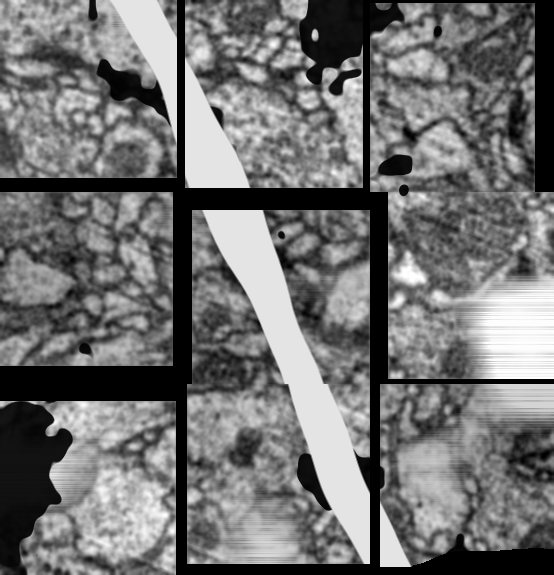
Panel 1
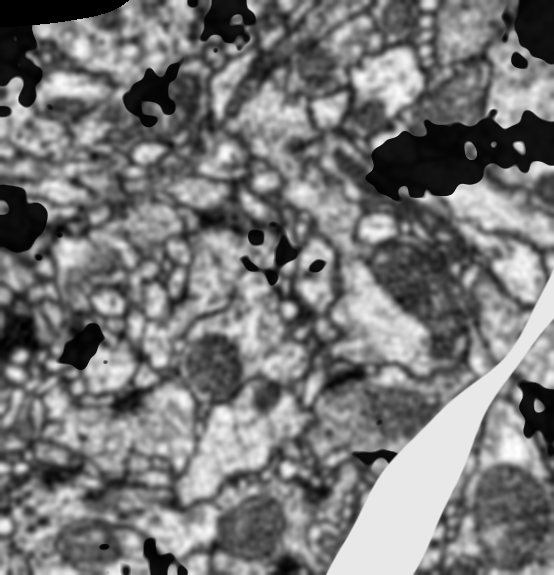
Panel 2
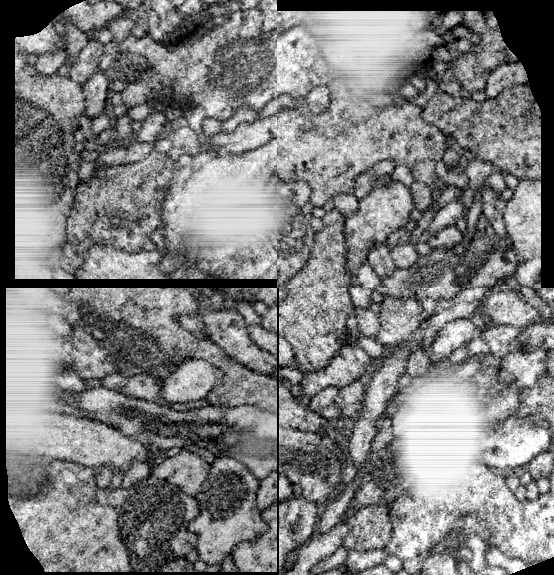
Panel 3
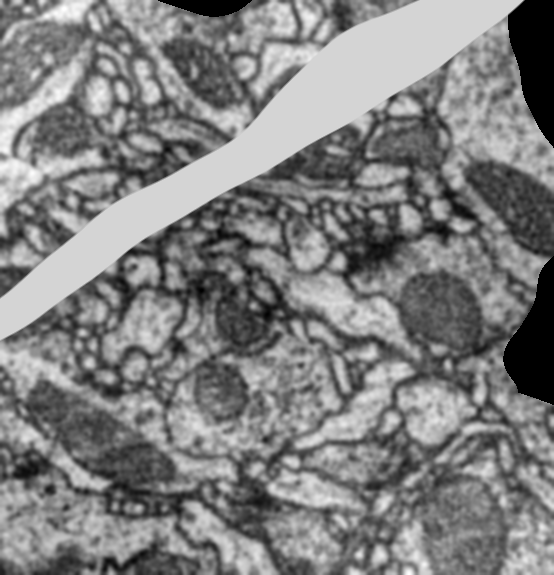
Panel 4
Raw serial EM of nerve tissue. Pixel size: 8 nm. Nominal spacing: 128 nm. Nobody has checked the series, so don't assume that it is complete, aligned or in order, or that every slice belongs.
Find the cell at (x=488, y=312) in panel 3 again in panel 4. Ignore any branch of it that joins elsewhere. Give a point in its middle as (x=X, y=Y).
(x=76, y=224)

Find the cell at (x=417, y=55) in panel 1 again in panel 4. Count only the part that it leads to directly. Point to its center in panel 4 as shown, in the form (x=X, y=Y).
(x=379, y=175)

